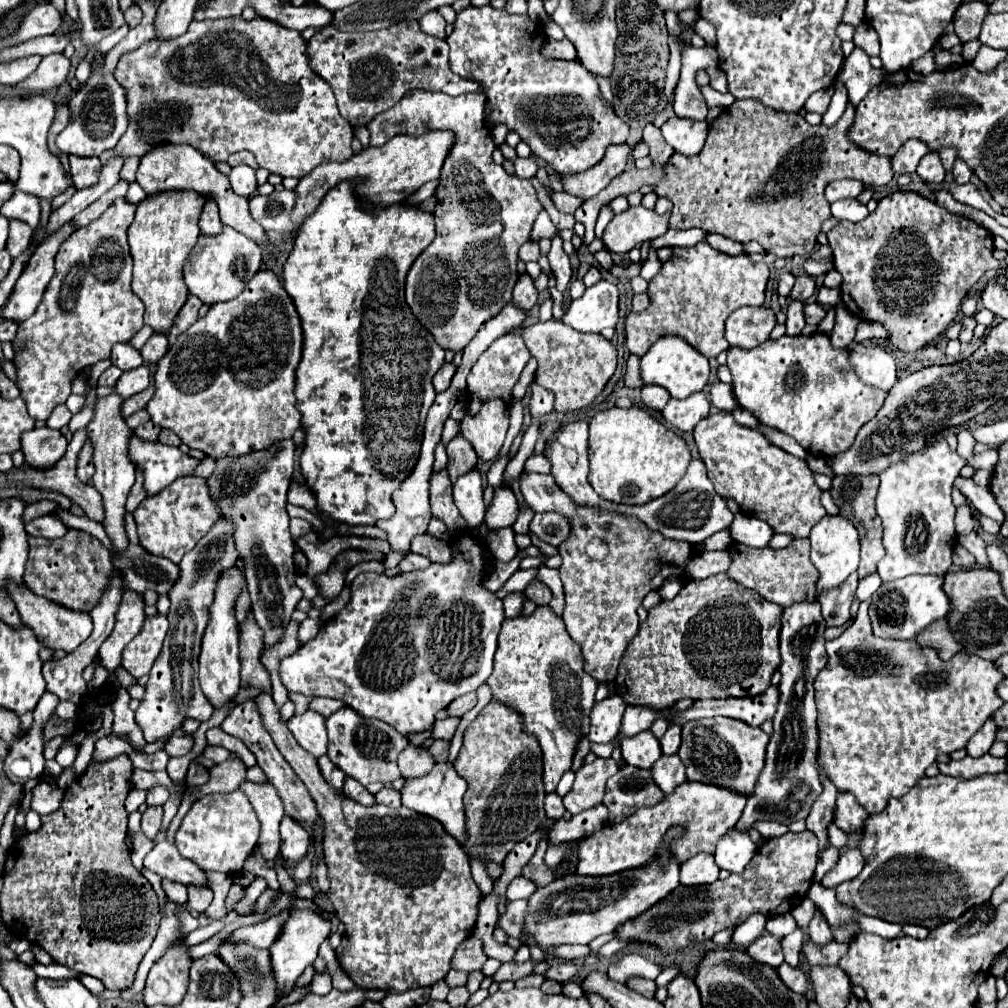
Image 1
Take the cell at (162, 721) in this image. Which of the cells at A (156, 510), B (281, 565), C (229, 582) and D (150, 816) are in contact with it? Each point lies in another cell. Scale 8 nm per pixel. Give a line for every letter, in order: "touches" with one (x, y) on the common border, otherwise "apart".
A: touches (199, 540)
B: touches (234, 532)
C: touches (202, 639)
D: apart

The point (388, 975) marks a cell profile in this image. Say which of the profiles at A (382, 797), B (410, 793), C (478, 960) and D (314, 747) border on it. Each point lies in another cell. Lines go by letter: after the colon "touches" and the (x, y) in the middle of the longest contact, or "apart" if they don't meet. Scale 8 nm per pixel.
A: touches (387, 805)
B: touches (437, 821)
C: touches (456, 949)
D: touches (298, 743)

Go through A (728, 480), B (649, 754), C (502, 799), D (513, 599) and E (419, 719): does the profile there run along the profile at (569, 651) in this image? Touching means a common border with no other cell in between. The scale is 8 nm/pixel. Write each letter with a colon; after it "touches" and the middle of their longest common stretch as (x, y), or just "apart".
A: apart
B: apart
C: touches (530, 734)
D: touches (512, 617)
E: touches (495, 650)

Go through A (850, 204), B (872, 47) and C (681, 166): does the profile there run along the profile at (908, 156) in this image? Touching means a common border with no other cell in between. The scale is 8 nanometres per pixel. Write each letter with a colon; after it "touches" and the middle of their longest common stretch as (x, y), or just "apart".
A: apart
B: apart
C: touches (892, 167)

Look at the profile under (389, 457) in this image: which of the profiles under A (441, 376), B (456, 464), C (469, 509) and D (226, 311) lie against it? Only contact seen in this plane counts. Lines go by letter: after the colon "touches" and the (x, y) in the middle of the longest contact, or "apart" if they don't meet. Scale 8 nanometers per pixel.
A: touches (433, 376)
B: apart
C: apart
D: touches (301, 349)

